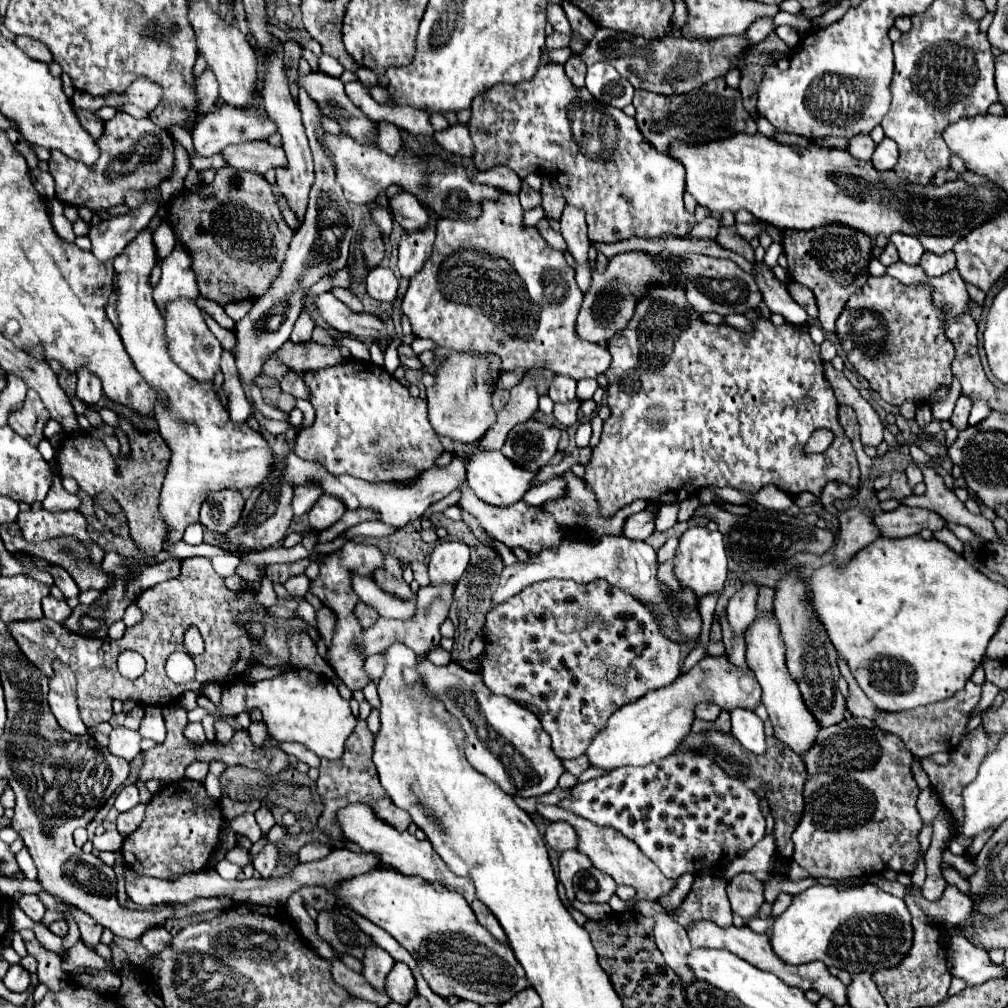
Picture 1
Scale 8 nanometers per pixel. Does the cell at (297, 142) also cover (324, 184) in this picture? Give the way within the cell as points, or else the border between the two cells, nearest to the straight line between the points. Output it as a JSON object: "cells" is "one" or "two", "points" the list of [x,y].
{"cells":"two","points":[[297,101],[309,145],[312,149],[315,172],[315,180],[309,193],[307,210],[303,221],[301,221]]}

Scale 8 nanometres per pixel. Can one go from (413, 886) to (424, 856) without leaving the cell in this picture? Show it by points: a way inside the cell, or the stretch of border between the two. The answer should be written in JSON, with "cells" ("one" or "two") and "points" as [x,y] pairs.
{"cells":"two","points":[[382,866],[392,867],[404,876],[419,876],[426,882],[443,884],[452,892],[457,892],[473,908],[478,922],[483,926]]}

